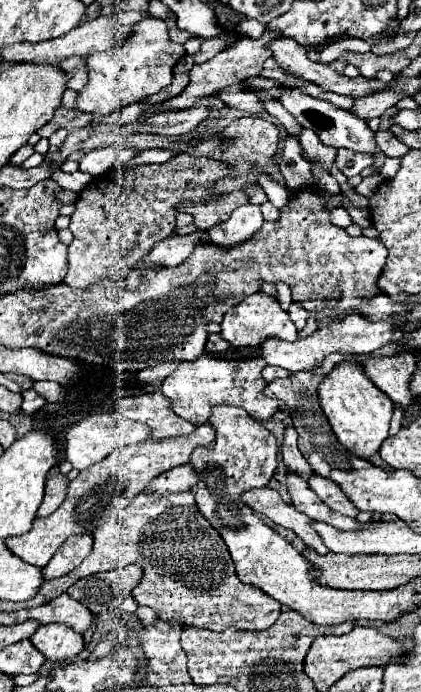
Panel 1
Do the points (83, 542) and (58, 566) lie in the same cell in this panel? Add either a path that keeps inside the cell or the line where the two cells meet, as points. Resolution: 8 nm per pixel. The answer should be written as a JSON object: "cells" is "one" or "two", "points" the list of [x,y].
{"cells":"one","points":[[67,561]]}

